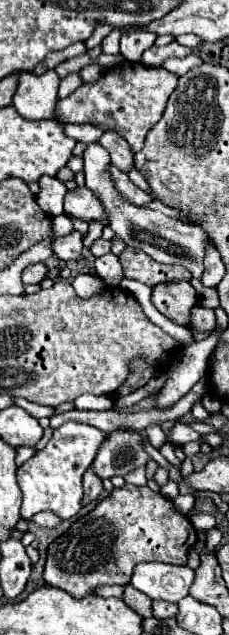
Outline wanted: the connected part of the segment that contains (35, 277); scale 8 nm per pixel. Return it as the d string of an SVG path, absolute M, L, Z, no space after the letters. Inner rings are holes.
M33 263L23 271L23 283L35 283L39 285L43 281L47 273L47 265L45 263Z

